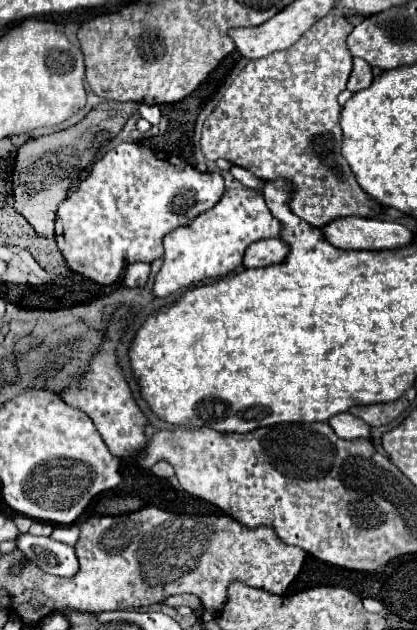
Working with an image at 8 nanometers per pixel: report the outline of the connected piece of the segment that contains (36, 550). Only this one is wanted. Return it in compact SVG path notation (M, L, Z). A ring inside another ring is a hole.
M29 532L19 534L17 548L23 552L27 560L31 560L37 568L55 576L73 576L79 570L79 562L75 550L67 544L55 542L53 538L31 536Z

